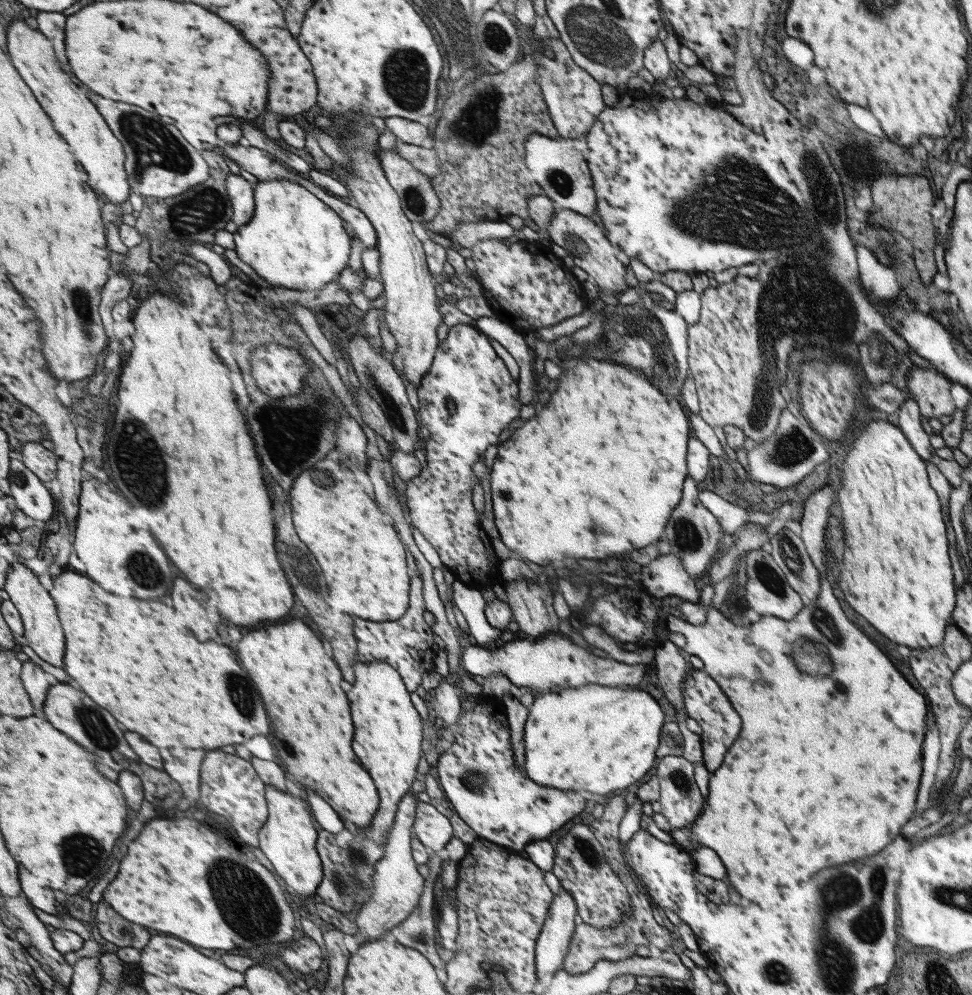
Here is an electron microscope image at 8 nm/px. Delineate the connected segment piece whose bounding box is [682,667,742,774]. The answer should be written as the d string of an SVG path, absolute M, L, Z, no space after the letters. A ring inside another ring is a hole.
M692 667L684 679L684 702L686 712L690 718L694 718L702 728L702 750L704 757L704 766L710 774L722 764L724 754L728 752L728 748L734 744L734 740L738 738L740 730L742 730L742 722L738 712L734 710L728 697L718 684L703 669Z

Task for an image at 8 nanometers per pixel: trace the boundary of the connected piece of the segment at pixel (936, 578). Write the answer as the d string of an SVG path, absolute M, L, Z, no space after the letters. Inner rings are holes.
M890 420L870 421L862 428L860 436L852 437L845 448L848 455L837 492L846 540L844 570L840 560L839 588L844 590L848 604L892 642L916 651L940 646L946 636L946 624L956 607L956 588L942 506L928 482L926 464L914 452L900 427Z

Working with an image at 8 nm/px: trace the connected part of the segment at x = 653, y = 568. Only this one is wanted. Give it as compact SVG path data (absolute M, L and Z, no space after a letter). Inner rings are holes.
M674 554L661 555L642 566L637 578L656 601L665 596L679 596L685 601L700 603L700 592L696 590L694 580L688 576L682 560Z

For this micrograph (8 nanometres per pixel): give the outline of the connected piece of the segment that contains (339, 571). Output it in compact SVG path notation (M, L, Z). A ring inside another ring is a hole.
M306 472L292 490L296 526L324 566L332 586L332 606L373 623L398 620L407 614L409 606L406 548L392 524L384 522L384 514L376 502L368 498L360 485L356 481L356 492L348 490L344 482L338 482L334 488L324 488L312 478L312 472Z

